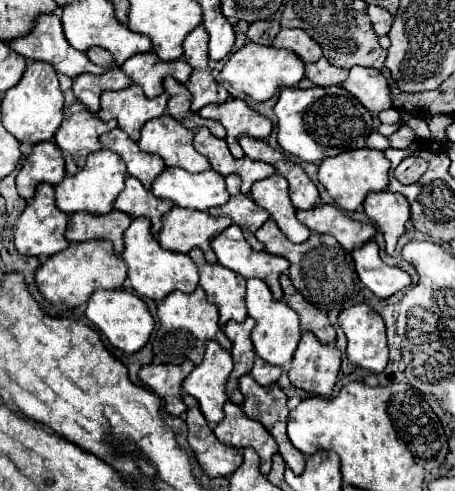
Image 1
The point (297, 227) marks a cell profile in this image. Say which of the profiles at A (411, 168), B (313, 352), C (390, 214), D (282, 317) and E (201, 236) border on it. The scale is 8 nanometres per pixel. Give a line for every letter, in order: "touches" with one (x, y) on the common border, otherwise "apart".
A: apart
B: apart
C: apart
D: apart
E: apart

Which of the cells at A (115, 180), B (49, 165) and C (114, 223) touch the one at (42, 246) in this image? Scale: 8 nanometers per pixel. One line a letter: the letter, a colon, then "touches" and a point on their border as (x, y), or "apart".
A: touches (56, 205)
B: touches (37, 186)
C: touches (66, 229)

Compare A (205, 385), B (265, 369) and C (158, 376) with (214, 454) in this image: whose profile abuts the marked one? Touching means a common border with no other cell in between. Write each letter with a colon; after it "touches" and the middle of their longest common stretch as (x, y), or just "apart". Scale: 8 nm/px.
A: touches (199, 407)
B: apart
C: touches (183, 403)

